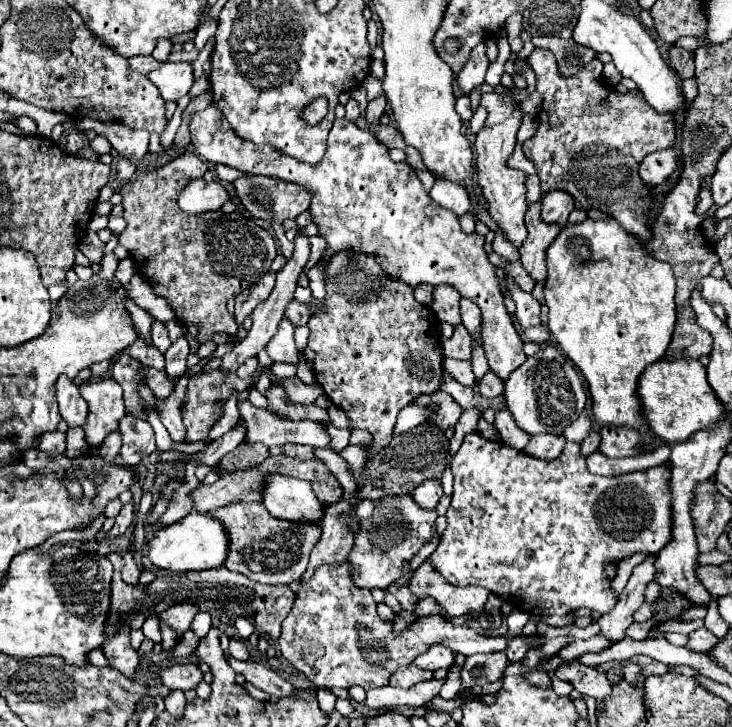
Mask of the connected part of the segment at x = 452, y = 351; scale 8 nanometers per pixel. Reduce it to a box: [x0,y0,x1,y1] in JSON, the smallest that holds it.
[441,325,471,361]

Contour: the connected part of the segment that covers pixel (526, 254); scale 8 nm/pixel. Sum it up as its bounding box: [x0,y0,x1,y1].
[519,203,561,283]

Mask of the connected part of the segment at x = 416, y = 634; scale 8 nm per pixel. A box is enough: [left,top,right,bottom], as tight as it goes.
[279,561,529,691]

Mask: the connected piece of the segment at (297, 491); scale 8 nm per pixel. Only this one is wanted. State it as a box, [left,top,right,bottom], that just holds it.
[265,475,323,523]

